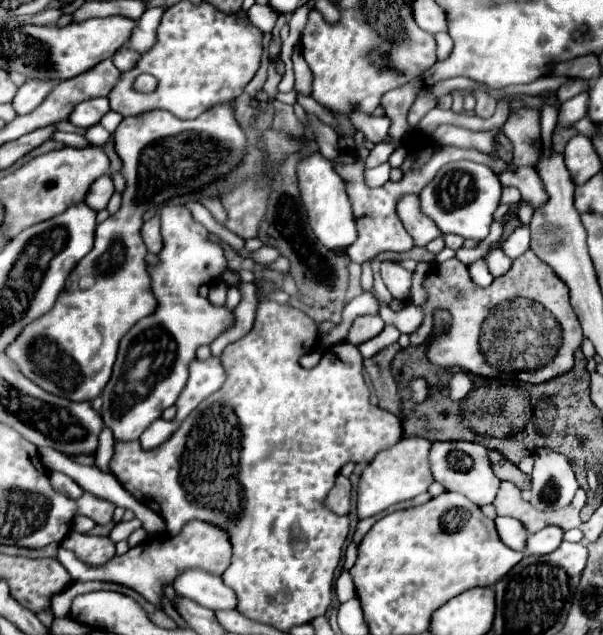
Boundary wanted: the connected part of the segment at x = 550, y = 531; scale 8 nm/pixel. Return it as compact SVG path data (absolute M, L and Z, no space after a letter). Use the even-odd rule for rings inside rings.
M554 525L544 527L542 531L532 533L528 537L526 553L528 555L544 555L544 553L550 553L550 551L554 551L562 543L562 535L564 535L564 531L560 527L554 527Z

